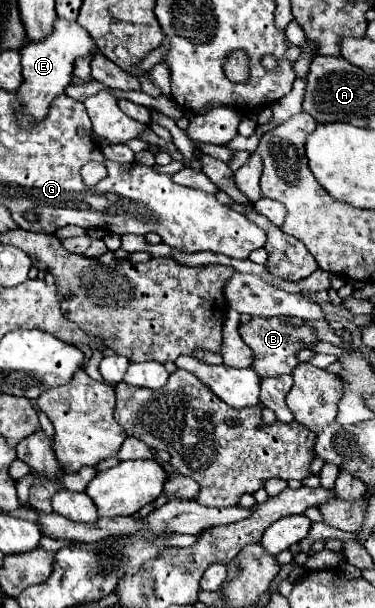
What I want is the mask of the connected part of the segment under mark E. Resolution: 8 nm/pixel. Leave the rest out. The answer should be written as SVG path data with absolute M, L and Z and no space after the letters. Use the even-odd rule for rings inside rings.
M57 18L55 26L51 30L51 34L47 34L41 40L33 40L31 44L27 44L19 54L21 54L21 66L23 66L23 84L19 86L17 94L19 94L19 102L23 106L21 112L21 126L33 126L39 118L45 118L47 108L51 104L51 100L63 90L67 84L71 84L73 78L73 62L79 56L89 56L97 50L95 40L91 38L91 34L81 28L77 22L65 20L65 18Z

